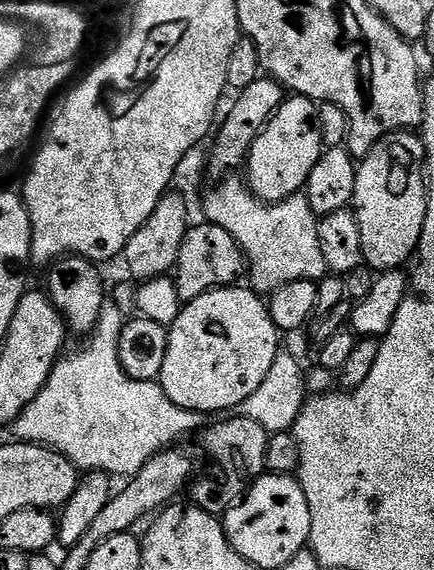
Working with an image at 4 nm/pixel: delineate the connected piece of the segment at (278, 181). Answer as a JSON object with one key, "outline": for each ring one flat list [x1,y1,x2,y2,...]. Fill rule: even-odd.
{"outline":[[289,96,254,139,246,158,246,184,255,197,269,203,297,196,310,179,314,163,318,163,326,146,319,125,317,102,309,97]]}

